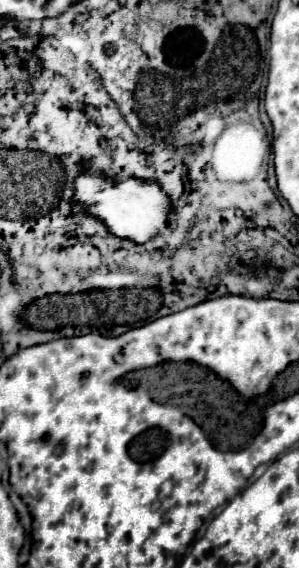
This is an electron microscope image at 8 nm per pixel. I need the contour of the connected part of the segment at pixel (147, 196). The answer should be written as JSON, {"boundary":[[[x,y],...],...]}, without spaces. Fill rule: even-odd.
{"boundary":[[[84,171],[76,177],[76,193],[72,201],[74,201],[72,203],[74,211],[86,209],[94,217],[102,219],[110,233],[122,239],[132,239],[136,243],[146,243],[160,229],[166,227],[168,197],[152,181],[140,181],[140,179],[116,181],[116,179],[106,179],[96,171]]]}

